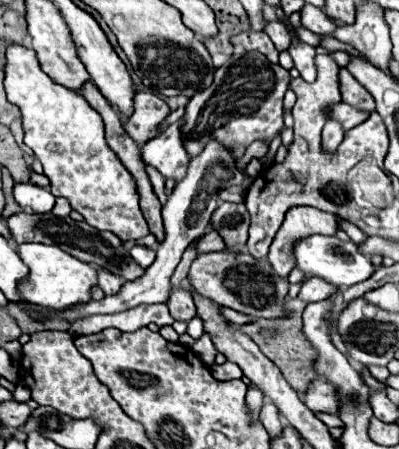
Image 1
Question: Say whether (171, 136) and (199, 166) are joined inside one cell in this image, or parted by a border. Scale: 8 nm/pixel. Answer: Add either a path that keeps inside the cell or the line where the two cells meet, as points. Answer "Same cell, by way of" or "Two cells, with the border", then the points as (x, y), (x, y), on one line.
Two cells, with the border (177, 181), (182, 180), (185, 177), (185, 174), (187, 173), (187, 168), (189, 167), (190, 157)

